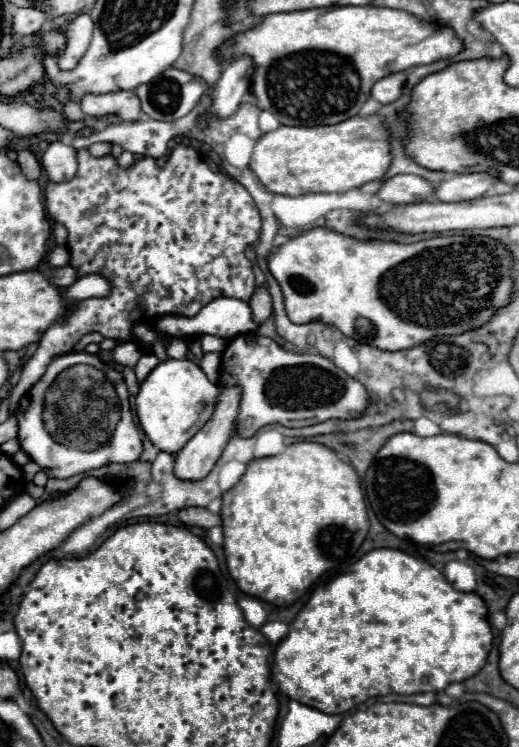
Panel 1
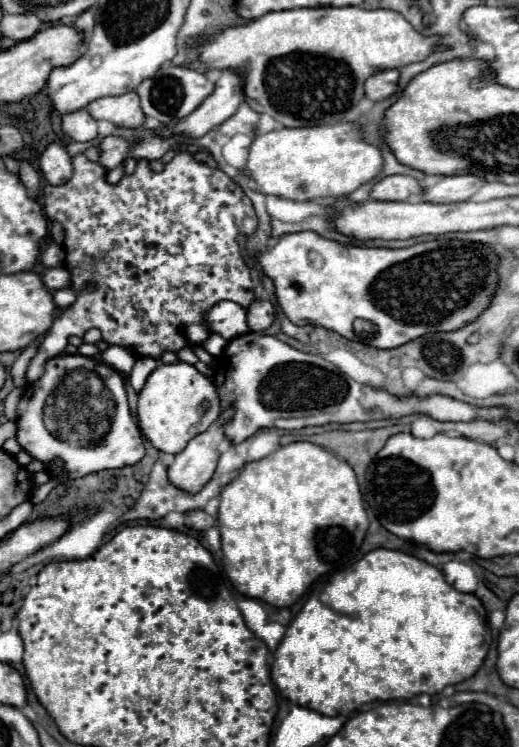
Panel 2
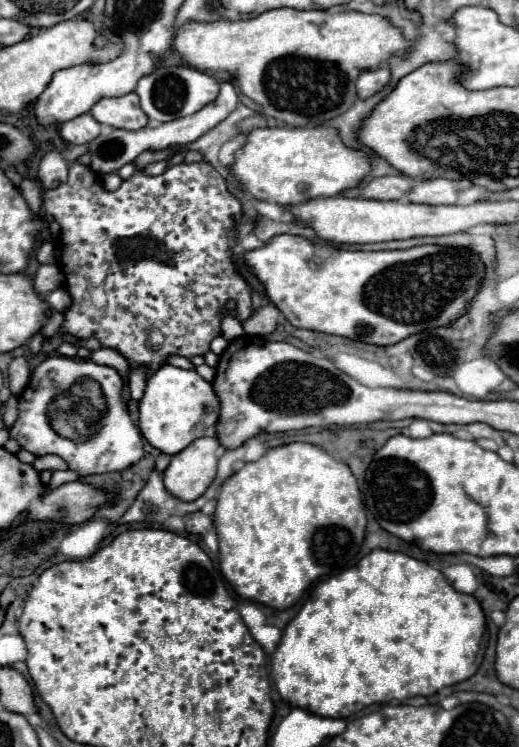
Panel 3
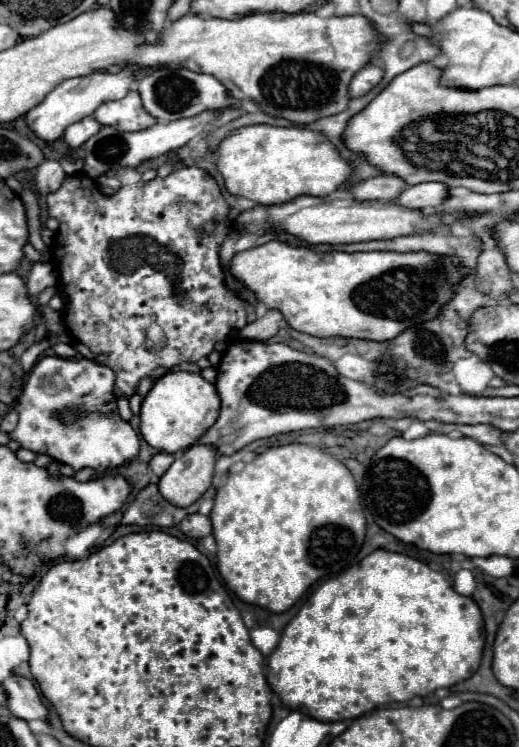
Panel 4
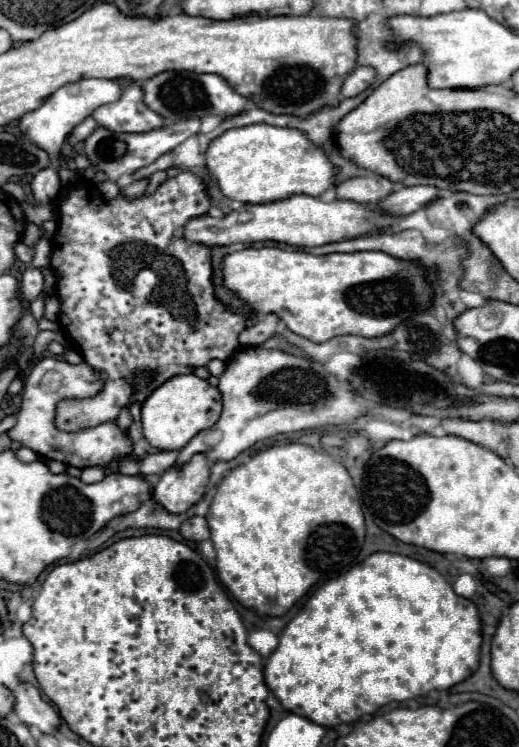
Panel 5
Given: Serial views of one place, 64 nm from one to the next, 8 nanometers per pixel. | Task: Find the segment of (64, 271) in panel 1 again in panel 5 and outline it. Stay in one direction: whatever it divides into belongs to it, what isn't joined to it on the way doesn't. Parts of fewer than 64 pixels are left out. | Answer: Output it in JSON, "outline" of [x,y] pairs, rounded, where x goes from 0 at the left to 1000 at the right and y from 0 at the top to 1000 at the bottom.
{"outline":[[[50,359],[50,364],[42,367],[42,378],[39,378],[39,391],[42,391],[42,402],[46,404],[66,404],[77,391],[85,386],[85,372],[81,364],[73,359]]]}

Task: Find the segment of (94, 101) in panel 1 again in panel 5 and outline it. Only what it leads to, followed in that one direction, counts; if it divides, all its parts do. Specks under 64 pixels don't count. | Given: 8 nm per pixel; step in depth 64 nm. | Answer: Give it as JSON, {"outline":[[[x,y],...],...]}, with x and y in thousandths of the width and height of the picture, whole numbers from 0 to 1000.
{"outline":[[[250,110],[250,112],[235,120],[231,134],[185,145],[181,153],[177,153],[177,158],[189,163],[189,169],[208,171],[208,174],[216,174],[216,177],[289,177],[289,174],[312,171],[312,169],[320,166],[320,161],[316,161],[304,150],[293,150],[293,147],[277,139],[277,120],[274,120],[274,115],[270,115],[266,110]]]}

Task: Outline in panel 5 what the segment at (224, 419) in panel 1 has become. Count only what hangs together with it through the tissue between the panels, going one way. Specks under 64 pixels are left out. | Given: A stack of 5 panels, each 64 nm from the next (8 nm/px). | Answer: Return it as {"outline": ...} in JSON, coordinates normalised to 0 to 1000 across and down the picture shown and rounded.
{"outline":[[[374,610],[351,629],[324,629],[308,637],[293,656],[293,667],[328,688],[355,688],[374,677],[397,656],[405,640],[405,618]]]}

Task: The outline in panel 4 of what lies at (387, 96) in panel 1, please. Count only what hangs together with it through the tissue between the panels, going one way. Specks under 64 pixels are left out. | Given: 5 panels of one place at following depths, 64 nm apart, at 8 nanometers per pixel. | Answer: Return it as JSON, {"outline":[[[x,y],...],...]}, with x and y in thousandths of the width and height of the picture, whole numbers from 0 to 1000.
{"outline":[[[709,86],[697,94],[690,94],[671,115],[671,129],[674,131],[690,131],[701,129],[705,123],[713,123],[736,104],[736,91],[728,91],[724,86]]]}

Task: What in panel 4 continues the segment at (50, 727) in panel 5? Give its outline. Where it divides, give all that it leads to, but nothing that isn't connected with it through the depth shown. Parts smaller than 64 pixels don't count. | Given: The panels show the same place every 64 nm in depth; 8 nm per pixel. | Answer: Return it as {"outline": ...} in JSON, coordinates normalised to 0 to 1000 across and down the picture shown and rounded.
{"outline":[[[19,905],[15,910],[4,913],[12,929],[15,929],[15,940],[12,948],[39,964],[81,964],[92,967],[96,964],[96,953],[92,948],[81,942],[77,929],[69,926],[69,918],[39,905]]]}

